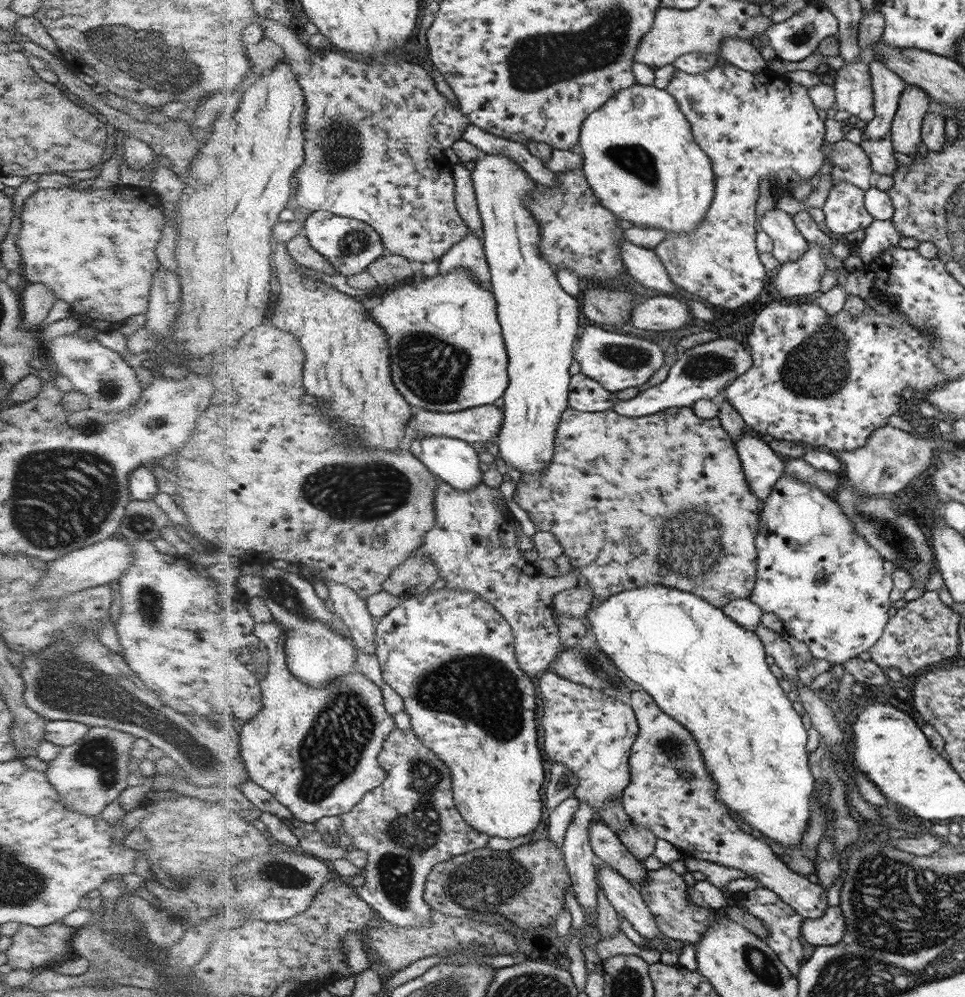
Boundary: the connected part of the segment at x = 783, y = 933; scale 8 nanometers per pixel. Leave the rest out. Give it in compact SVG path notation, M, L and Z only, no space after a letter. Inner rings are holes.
M759 886L750 892L737 894L737 906L745 908L752 916L759 918L767 928L764 938L768 947L774 951L778 959L792 975L797 976L802 964L804 953L800 943L801 926L805 918L800 916L789 904L786 904L776 893Z

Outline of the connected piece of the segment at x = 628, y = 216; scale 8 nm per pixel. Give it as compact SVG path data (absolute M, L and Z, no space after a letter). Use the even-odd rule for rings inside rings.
M636 83L630 88L622 89L611 97L601 109L596 113L590 114L586 118L581 129L580 142L578 142L578 151L584 157L583 170L588 178L589 186L592 187L602 205L608 207L613 214L620 220L628 220L633 226L649 226L650 228L659 228L666 233L690 234L696 231L702 221L708 217L710 205L713 204L713 198L716 193L716 176L713 172L712 160L700 147L700 144L692 136L691 126L686 120L684 114L680 111L678 103L668 94L666 89L660 89L652 85Z

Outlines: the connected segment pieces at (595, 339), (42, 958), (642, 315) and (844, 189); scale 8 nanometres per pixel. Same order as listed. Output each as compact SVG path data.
M587 325L582 329L577 343L574 360L580 364L580 372L612 393L645 384L658 368L664 366L665 351L651 338L630 336L600 326Z
M62 921L54 922L48 926L41 926L36 928L27 924L19 926L13 936L12 944L7 948L6 953L8 956L8 962L13 969L34 969L38 967L44 967L52 965L61 965L67 960L71 960L74 949L71 945L71 939L75 934L75 928L68 927L62 923Z
M660 295L636 305L629 318L629 324L640 330L664 332L664 330L683 329L693 317L688 303L684 300Z
M834 182L823 206L825 223L831 233L846 236L872 224L864 206L865 191L849 182Z

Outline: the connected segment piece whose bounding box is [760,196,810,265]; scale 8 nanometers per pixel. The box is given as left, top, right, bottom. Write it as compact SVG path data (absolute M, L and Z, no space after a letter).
M779 197L775 198L776 205L768 210L760 222L760 228L773 241L773 251L776 260L781 264L800 260L810 250L810 244L796 228L793 215L780 208Z

